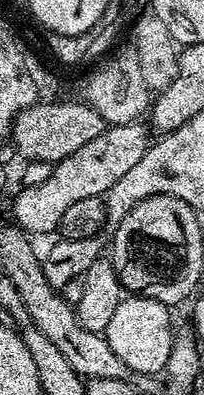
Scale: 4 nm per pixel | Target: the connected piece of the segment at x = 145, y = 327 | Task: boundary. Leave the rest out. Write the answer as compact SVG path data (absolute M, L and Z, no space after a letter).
M129 294L119 302L111 322L107 322L107 330L103 335L111 350L115 350L119 362L129 367L130 373L142 372L145 376L153 376L156 372L161 374L166 371L175 337L169 312L166 304L146 296Z

